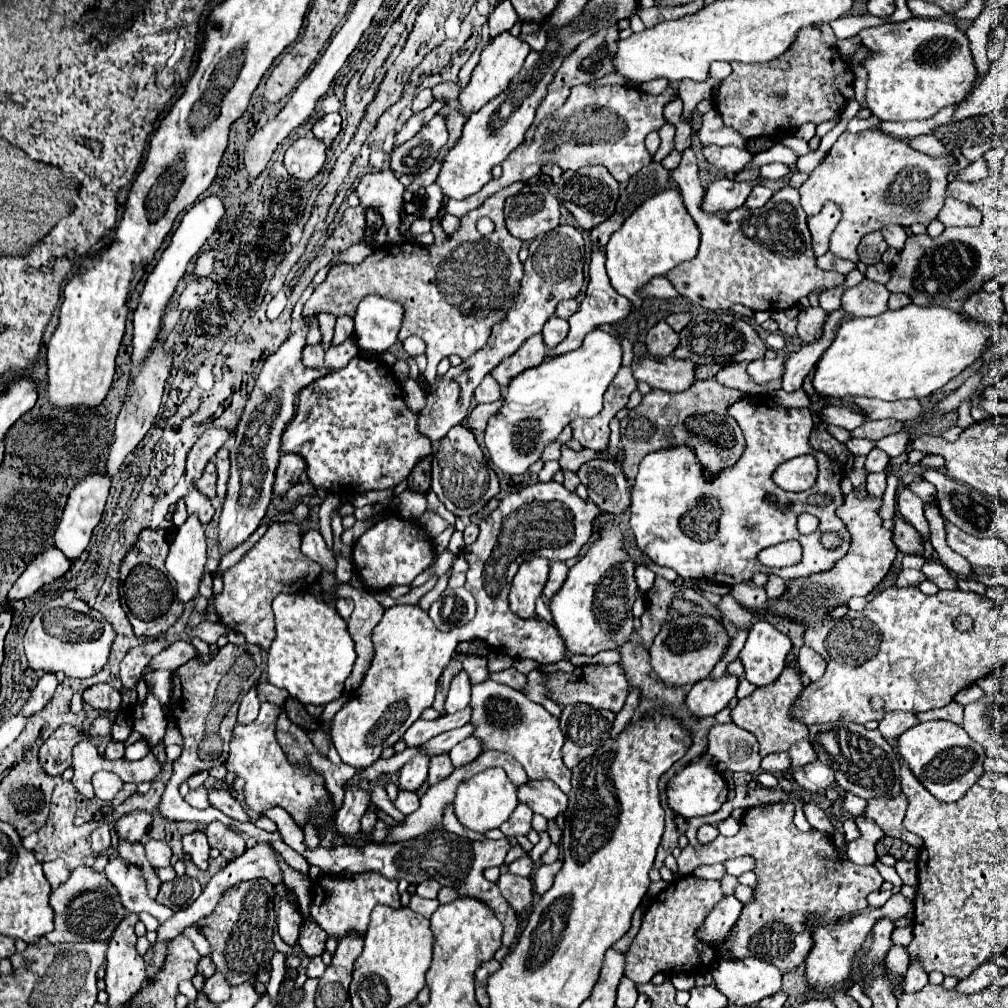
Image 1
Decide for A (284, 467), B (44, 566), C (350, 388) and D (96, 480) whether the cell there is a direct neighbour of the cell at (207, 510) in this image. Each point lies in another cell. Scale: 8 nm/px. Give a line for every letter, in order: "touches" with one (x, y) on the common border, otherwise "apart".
A: apart
B: apart
C: apart
D: apart

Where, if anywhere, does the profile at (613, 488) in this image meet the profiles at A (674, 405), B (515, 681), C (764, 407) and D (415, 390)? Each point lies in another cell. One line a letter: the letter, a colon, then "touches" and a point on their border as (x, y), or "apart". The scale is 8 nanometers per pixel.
A: touches (624, 474)
B: apart
C: touches (630, 496)
D: apart

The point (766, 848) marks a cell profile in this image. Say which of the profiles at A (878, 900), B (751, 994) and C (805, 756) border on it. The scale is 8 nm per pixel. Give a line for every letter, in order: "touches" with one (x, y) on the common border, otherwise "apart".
A: touches (868, 894)
B: touches (760, 959)
C: apart

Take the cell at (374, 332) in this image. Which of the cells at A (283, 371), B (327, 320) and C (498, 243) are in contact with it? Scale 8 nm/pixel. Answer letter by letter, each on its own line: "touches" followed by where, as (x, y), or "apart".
A: apart
B: apart
C: touches (390, 299)

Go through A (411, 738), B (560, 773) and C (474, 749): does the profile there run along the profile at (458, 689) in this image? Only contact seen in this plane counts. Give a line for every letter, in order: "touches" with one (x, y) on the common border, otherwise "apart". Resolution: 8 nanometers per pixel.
A: touches (456, 711)
B: touches (470, 694)
C: apart

